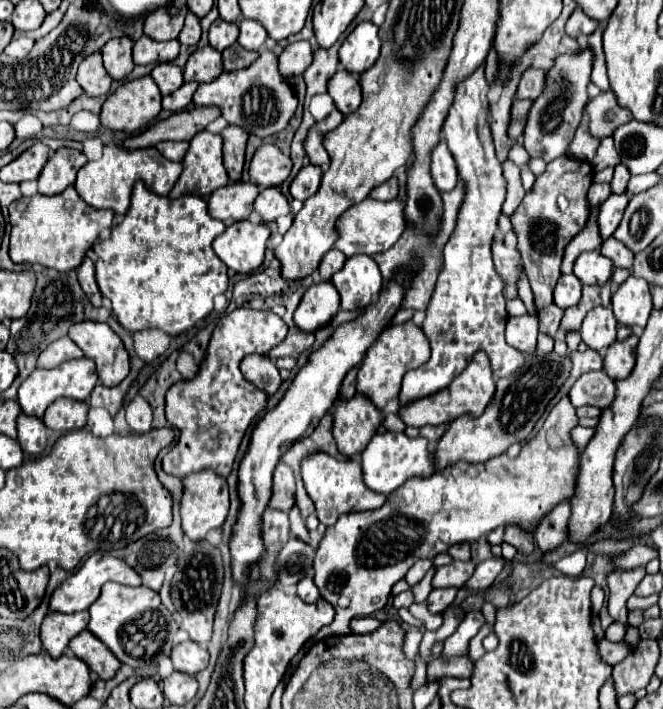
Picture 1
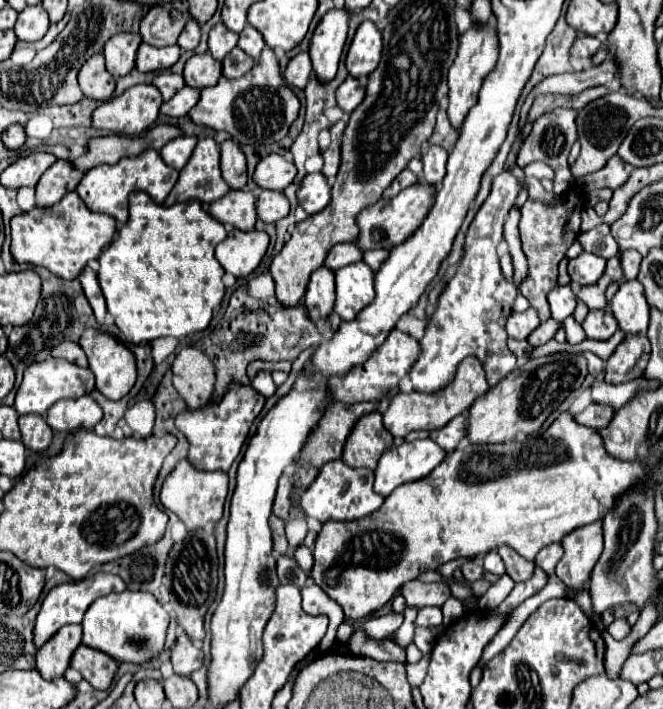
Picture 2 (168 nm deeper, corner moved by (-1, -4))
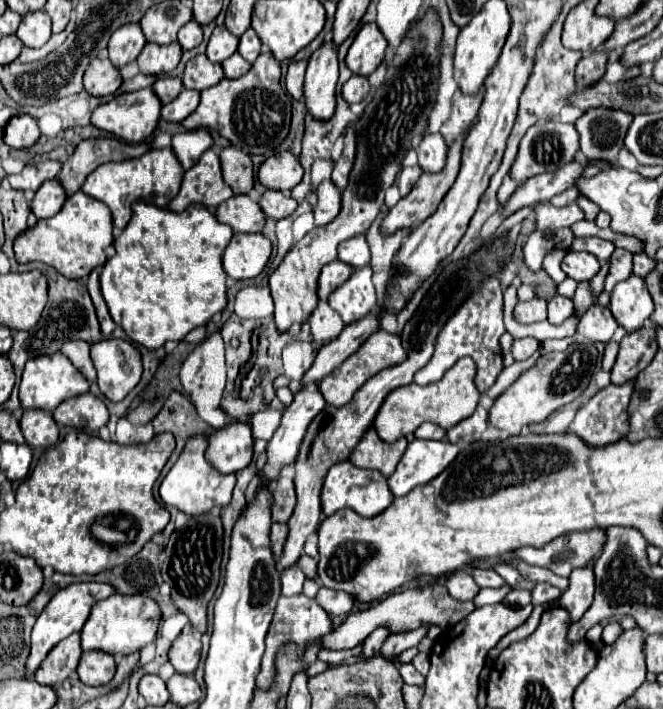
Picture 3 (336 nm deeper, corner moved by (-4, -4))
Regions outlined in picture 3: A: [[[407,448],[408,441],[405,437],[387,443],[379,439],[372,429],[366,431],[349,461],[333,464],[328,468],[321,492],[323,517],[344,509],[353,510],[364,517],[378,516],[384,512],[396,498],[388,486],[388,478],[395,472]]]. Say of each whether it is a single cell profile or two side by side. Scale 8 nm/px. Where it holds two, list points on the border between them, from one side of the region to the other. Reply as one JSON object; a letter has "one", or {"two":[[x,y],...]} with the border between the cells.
{"A":{"two":[[349,461],[360,467],[376,469],[387,478]]}}

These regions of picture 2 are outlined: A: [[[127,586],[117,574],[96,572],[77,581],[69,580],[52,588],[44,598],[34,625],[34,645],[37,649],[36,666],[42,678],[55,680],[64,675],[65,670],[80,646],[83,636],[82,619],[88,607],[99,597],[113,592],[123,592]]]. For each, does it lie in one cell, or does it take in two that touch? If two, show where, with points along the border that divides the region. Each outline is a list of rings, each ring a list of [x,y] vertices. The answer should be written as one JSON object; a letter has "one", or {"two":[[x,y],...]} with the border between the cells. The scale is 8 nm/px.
{"A":{"two":[[80,624],[66,624],[37,649]]}}

